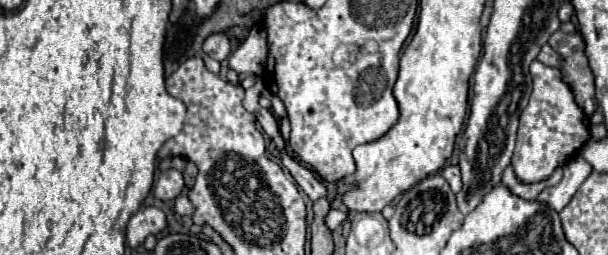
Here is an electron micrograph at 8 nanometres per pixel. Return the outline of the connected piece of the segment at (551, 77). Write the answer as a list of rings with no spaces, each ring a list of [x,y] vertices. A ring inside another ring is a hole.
[[[533,61],[531,77],[533,77],[533,93],[531,93],[529,105],[519,115],[517,145],[513,153],[515,175],[525,183],[543,181],[551,177],[555,167],[571,159],[575,151],[579,151],[579,147],[585,141],[589,141],[587,117],[581,113],[581,109],[573,101],[571,89],[561,81],[561,71],[541,65],[539,61]]]

